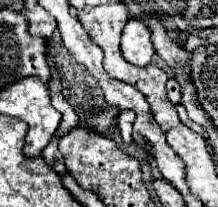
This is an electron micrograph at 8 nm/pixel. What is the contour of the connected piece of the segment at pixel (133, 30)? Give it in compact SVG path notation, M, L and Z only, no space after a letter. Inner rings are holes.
M130 19L128 25L124 27L122 53L124 53L126 61L130 61L132 65L138 65L138 67L144 67L152 61L154 45L150 41L150 29L146 25L142 25L142 21Z

